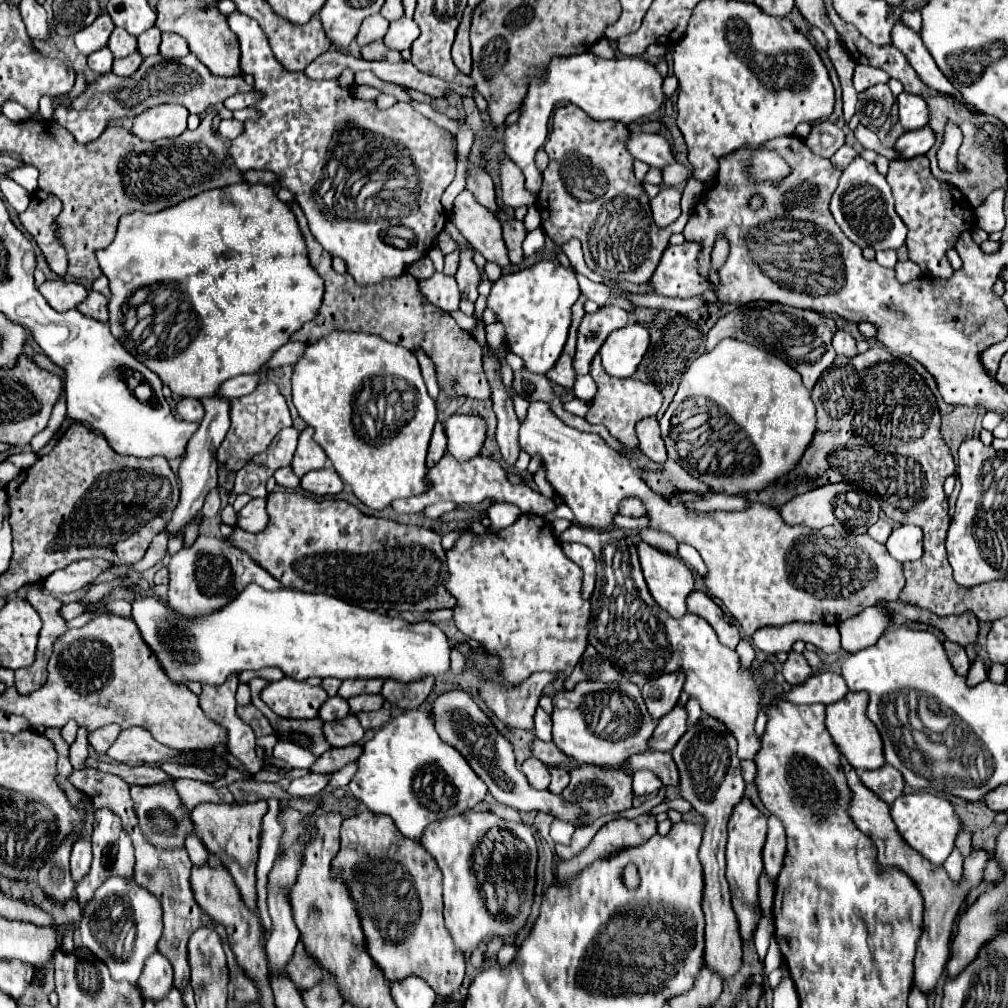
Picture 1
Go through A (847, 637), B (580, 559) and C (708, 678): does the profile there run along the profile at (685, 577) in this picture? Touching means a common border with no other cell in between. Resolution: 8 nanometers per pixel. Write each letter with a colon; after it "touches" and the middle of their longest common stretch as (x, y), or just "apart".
A: apart
B: apart
C: touches (657, 603)

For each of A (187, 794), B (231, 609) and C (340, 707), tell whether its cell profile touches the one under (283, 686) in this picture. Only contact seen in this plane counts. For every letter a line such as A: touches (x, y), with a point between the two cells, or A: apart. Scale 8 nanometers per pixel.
A: apart
B: touches (295, 679)
C: touches (321, 705)

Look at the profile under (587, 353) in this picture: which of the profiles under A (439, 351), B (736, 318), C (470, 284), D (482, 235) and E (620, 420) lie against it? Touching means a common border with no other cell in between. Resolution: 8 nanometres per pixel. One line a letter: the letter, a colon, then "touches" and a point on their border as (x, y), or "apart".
A: apart
B: apart
C: apart
D: apart
E: touches (590, 362)

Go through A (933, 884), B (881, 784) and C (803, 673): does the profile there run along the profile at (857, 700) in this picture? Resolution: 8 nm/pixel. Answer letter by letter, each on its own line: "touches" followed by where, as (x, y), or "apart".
A: touches (849, 763)
B: touches (872, 769)
C: apart

